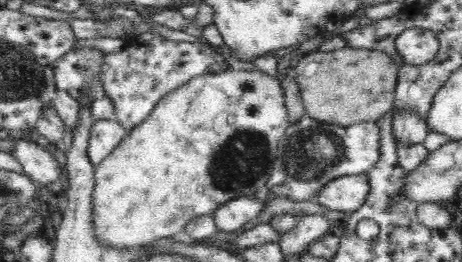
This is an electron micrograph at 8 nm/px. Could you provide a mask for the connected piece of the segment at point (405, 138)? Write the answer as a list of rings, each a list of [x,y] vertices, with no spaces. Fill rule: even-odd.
[[[393,109],[393,133],[401,145],[424,143],[429,131],[427,123],[416,113],[411,113],[410,109],[407,111]]]

